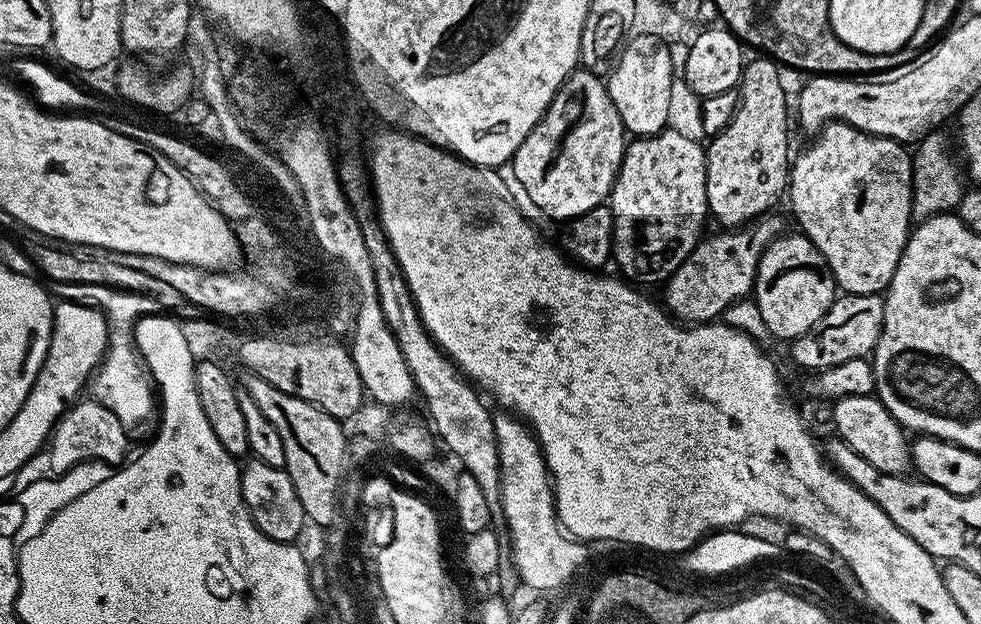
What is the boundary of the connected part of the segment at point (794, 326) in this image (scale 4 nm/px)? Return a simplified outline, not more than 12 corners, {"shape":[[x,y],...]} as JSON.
{"shape":[[781,234],[758,262],[760,320],[794,342],[838,289],[809,236]]}

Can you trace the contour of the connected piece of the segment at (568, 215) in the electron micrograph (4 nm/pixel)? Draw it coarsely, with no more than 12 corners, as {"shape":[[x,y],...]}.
{"shape":[[564,79],[510,161],[545,217],[609,199],[626,129],[608,85]]}

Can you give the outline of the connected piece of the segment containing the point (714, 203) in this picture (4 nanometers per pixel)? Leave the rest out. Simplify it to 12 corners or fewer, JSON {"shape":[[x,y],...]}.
{"shape":[[749,59],[706,144],[711,219],[735,230],[790,183],[781,65]]}

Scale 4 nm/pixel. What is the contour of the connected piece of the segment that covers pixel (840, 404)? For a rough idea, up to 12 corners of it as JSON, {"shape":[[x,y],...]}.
{"shape":[[844,396],[835,435],[878,470],[912,464],[909,437],[879,398]]}

